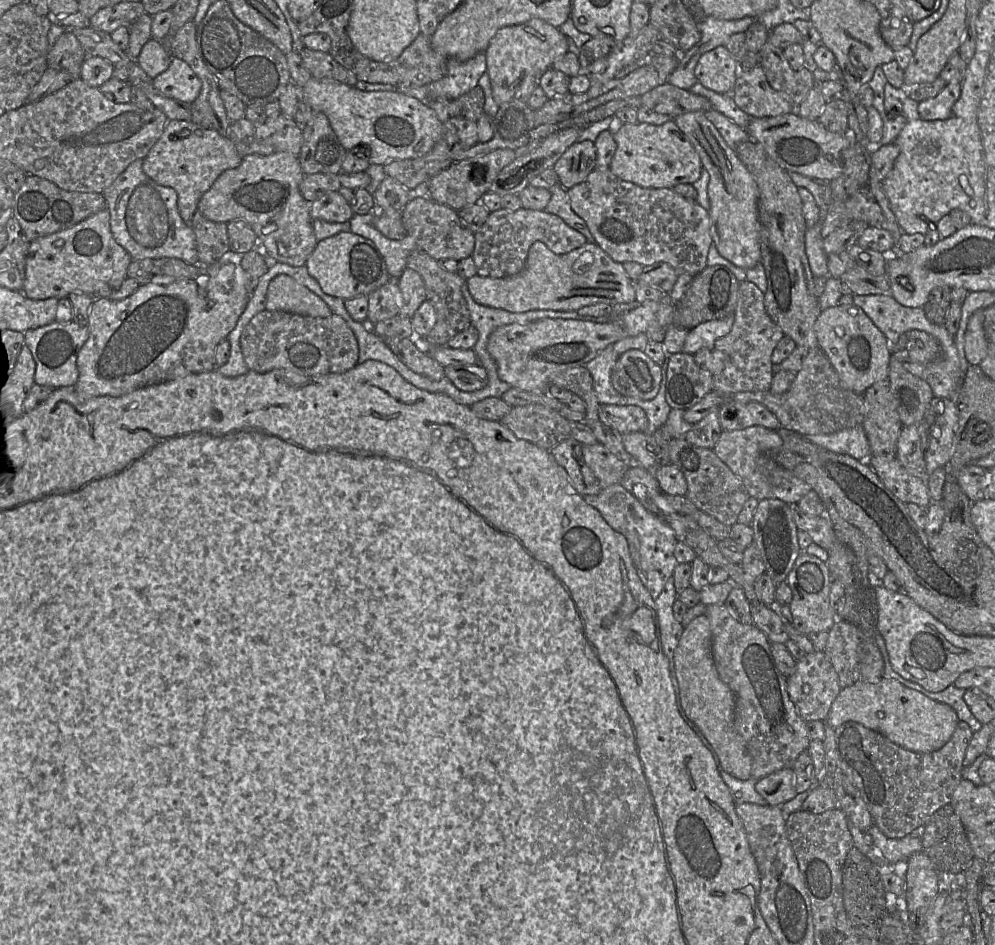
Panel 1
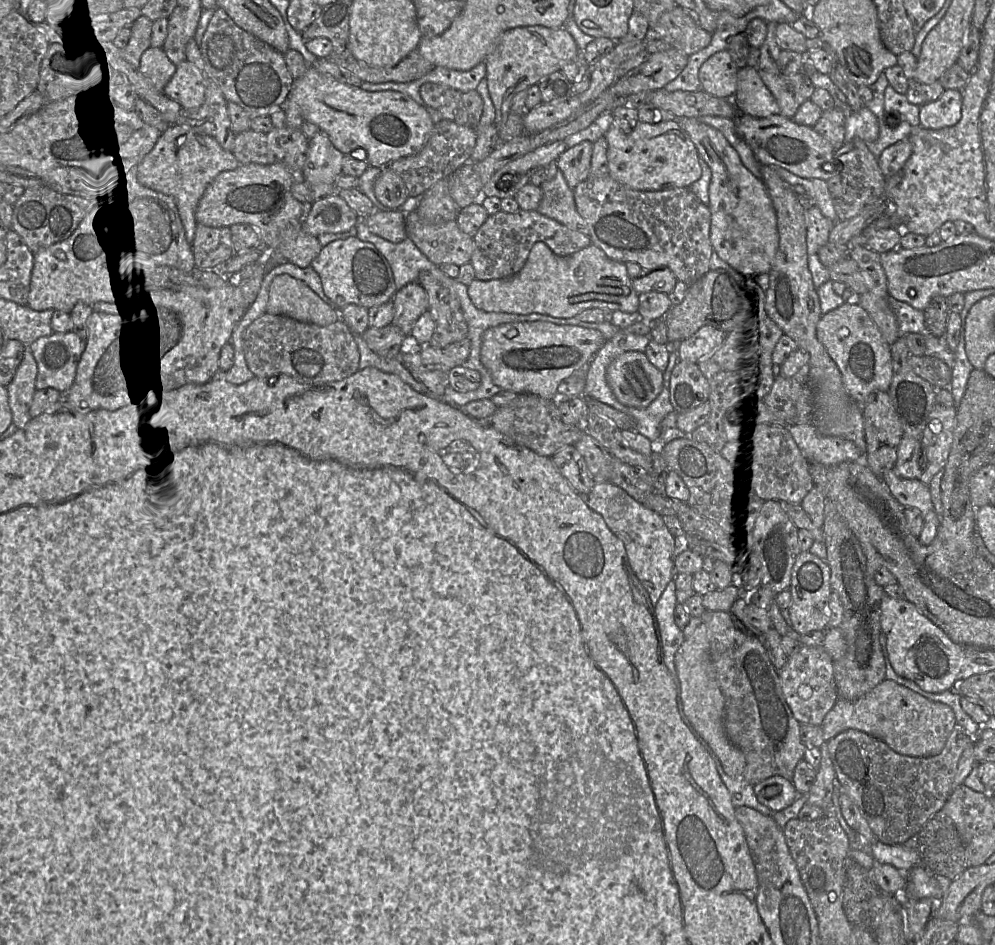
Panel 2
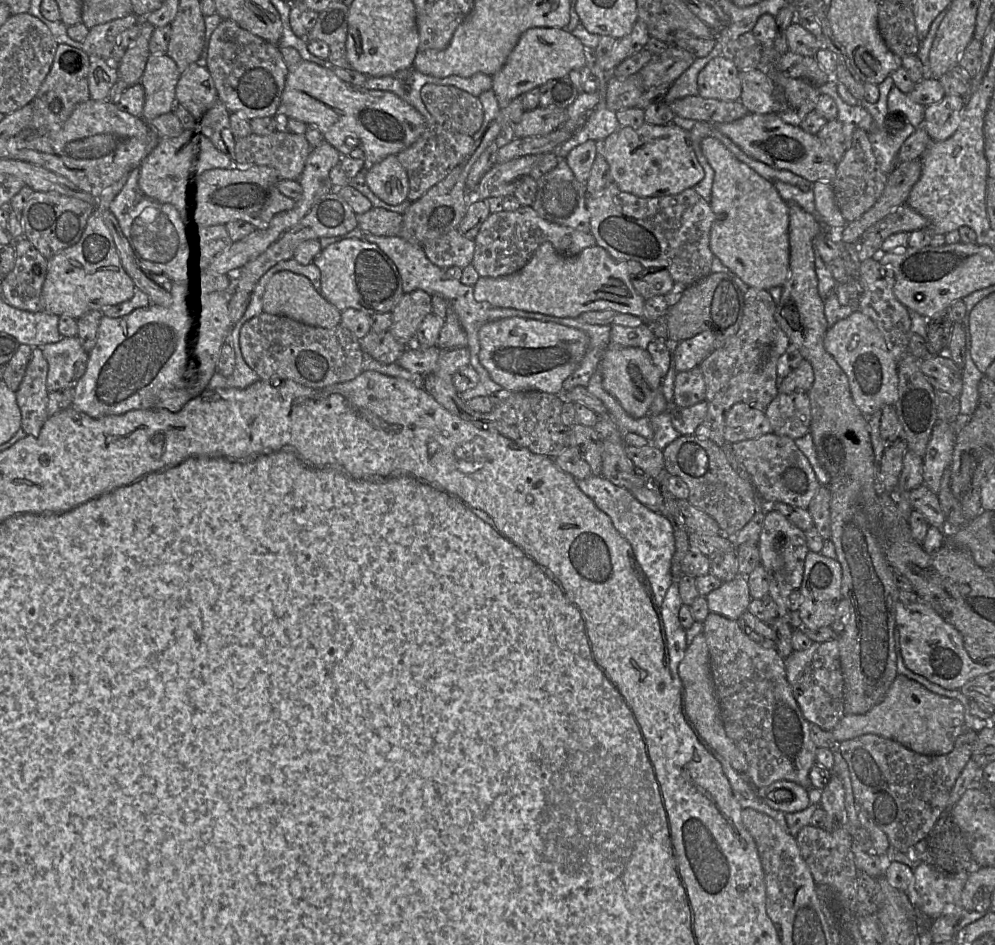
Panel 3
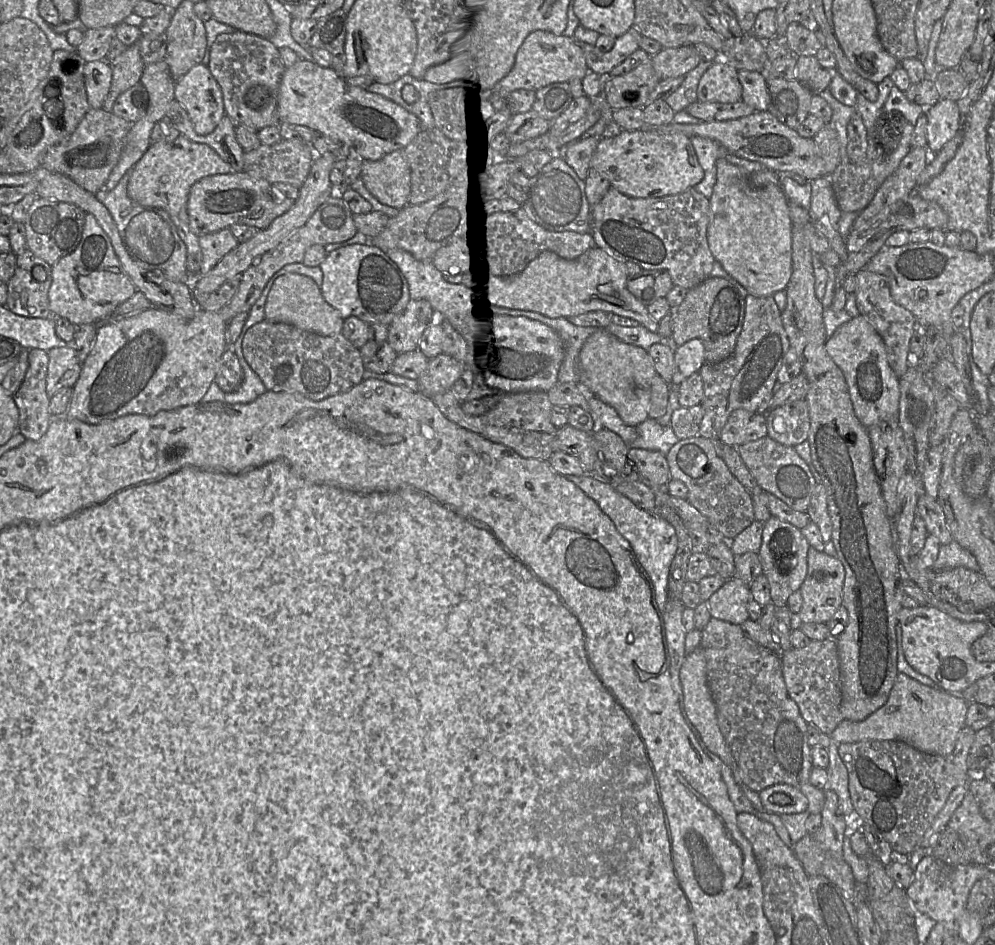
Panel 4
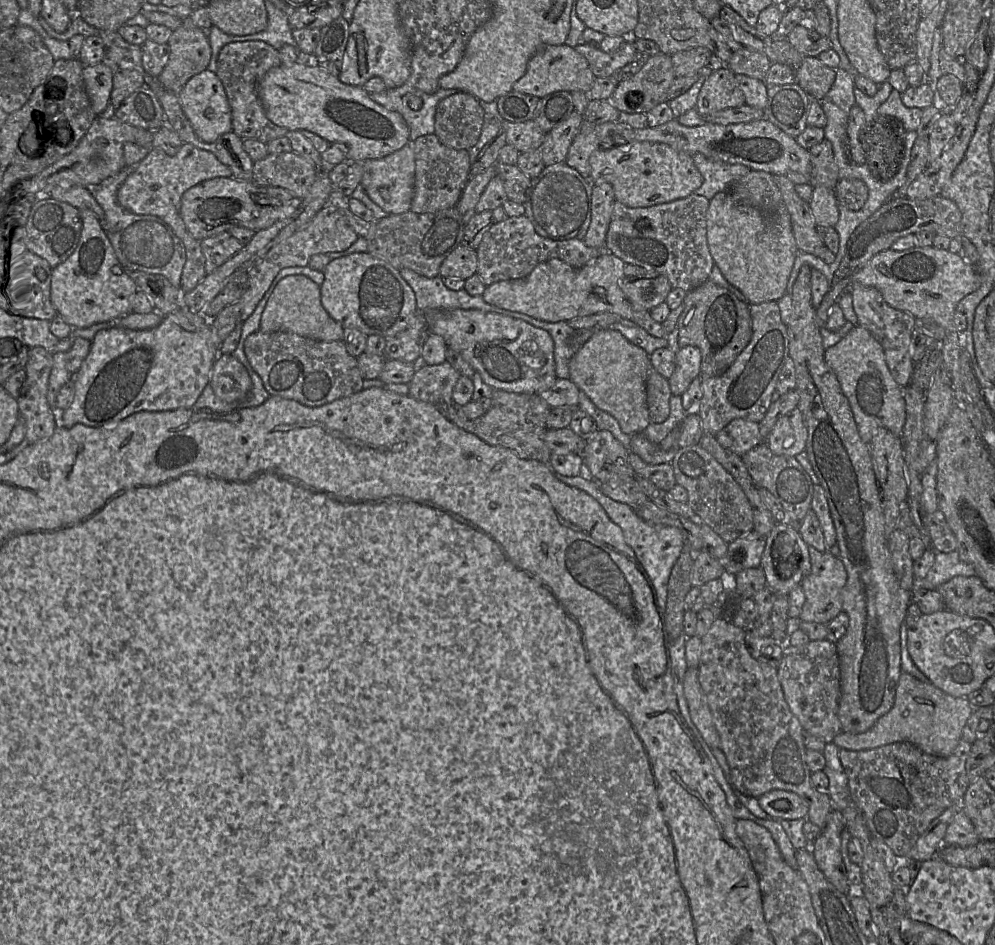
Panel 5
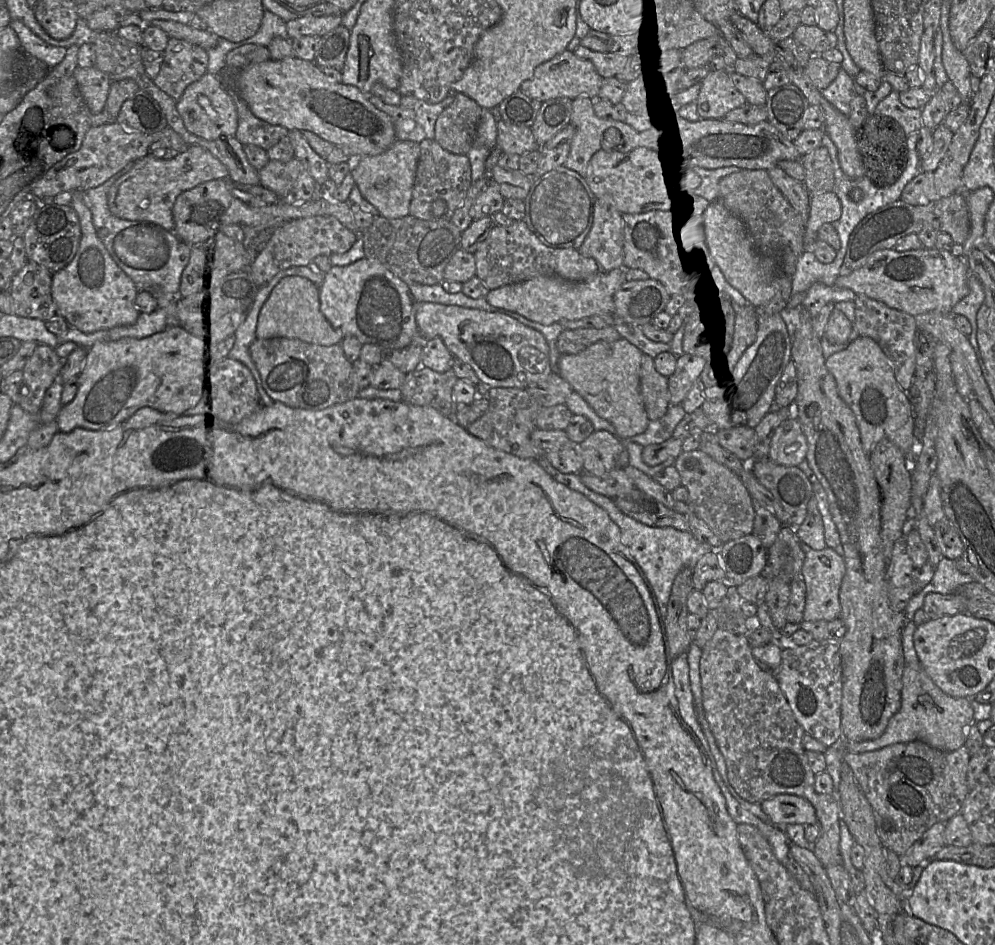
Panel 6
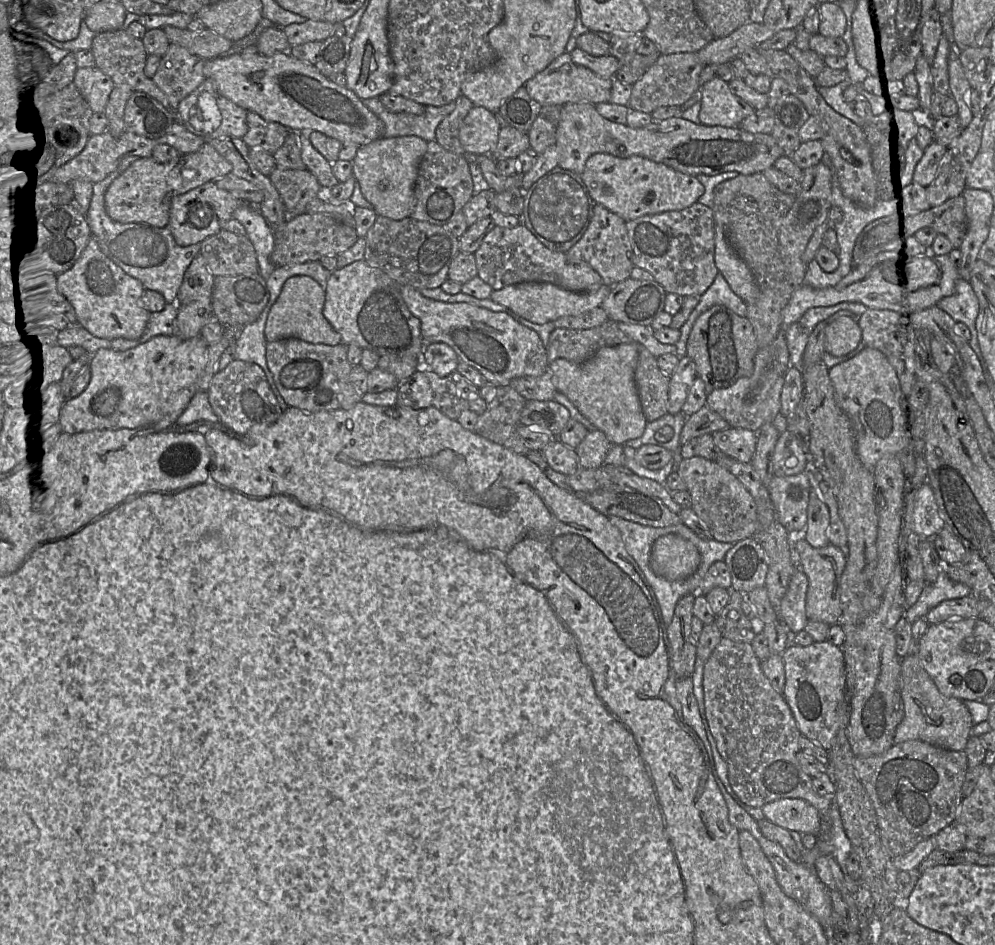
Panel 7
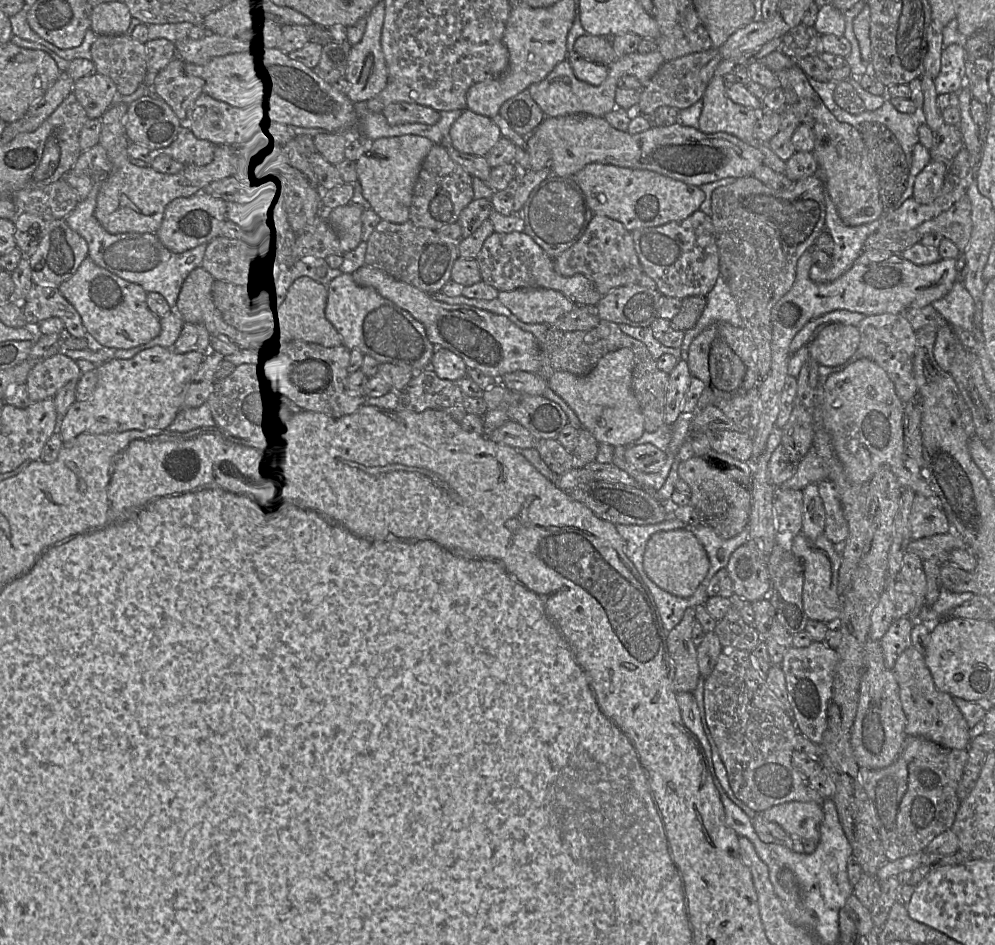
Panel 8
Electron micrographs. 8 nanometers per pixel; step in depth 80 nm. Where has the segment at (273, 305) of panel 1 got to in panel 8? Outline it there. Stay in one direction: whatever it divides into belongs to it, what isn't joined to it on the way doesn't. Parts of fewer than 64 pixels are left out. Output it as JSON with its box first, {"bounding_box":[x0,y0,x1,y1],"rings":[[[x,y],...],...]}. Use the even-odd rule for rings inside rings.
{"bounding_box":[265,277,342,348],"rings":[[[300,277],[293,281],[268,318],[265,330],[267,348],[290,341],[313,343],[327,348],[342,345],[341,336],[325,317],[326,302],[327,287],[309,277]]]}

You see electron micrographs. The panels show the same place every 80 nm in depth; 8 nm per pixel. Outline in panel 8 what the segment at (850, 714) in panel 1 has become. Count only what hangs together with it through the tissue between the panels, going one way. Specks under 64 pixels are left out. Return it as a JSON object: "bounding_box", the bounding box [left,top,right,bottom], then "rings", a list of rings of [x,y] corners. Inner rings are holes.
{"bounding_box":[892,646,971,750],"rings":[[[911,646],[900,654],[892,671],[899,686],[899,697],[906,716],[907,737],[920,736],[949,749],[967,750],[971,742],[970,727],[953,697],[936,688],[924,655]]]}

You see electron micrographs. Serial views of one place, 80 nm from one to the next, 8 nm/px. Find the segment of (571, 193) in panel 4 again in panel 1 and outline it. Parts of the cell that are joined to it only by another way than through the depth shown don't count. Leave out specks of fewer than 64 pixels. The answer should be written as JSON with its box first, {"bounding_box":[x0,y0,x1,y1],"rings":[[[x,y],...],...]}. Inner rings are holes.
{"bounding_box":[544,182,595,243],"rings":[[[558,182],[549,190],[552,196],[544,211],[559,216],[568,226],[583,234],[587,242],[595,243],[594,237],[590,233],[585,221],[571,208],[567,193],[568,189],[565,189]]]}

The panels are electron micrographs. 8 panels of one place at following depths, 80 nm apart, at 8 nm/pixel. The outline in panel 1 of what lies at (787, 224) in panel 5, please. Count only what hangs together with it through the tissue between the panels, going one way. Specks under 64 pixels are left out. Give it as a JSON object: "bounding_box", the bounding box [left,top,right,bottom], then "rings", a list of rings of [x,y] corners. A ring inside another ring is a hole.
{"bounding_box":[674,111,761,270],"rings":[[[695,111],[679,115],[674,122],[689,139],[698,153],[702,166],[708,171],[709,183],[707,187],[710,208],[710,235],[712,243],[716,246],[719,254],[734,265],[747,270],[761,262],[759,245],[760,222],[758,218],[759,189],[757,183],[746,166],[741,162],[736,151],[730,148],[716,127],[710,122],[705,112]]]}

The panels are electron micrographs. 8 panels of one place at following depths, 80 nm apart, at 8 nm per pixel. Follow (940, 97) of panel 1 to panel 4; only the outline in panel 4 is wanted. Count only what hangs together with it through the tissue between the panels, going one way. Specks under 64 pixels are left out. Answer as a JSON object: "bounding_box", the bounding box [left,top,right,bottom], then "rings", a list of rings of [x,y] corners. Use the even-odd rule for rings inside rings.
{"bounding_box":[925,99,962,155],"rings":[[[941,99],[930,108],[925,108],[928,119],[927,149],[936,155],[962,127],[962,115],[957,102]]]}

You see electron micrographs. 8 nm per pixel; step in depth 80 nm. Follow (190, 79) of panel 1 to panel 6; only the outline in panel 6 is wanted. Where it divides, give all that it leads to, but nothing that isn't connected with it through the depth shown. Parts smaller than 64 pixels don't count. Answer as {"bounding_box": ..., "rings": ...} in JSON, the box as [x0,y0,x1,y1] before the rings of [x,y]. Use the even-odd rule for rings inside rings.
{"bounding_box":[177,73,238,140],"rings":[[[205,73],[191,83],[177,102],[177,110],[186,129],[205,140],[215,140],[222,136],[235,136],[238,127],[238,114],[235,103],[224,88],[222,80],[215,74]]]}

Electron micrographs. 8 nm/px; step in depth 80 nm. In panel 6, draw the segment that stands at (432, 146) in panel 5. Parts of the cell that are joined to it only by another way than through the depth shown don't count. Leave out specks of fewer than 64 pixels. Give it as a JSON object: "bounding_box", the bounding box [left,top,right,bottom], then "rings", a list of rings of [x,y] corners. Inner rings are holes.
{"bounding_box":[410,139,472,220],"rings":[[[424,139],[419,145],[420,157],[410,203],[410,215],[422,220],[450,220],[472,184],[469,158],[465,154],[445,150],[435,139]]]}

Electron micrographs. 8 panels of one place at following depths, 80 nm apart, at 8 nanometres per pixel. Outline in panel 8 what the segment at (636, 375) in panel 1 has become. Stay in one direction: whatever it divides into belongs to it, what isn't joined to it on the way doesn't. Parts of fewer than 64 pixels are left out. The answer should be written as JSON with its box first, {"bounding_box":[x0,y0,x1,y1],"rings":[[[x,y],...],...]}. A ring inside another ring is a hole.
{"bounding_box":[548,348,644,446],"rings":[[[629,348],[609,352],[597,363],[586,376],[576,376],[569,372],[555,372],[548,380],[548,387],[560,396],[575,412],[584,429],[588,430],[598,443],[616,446],[630,446],[644,433],[644,417],[632,389],[634,353]]]}

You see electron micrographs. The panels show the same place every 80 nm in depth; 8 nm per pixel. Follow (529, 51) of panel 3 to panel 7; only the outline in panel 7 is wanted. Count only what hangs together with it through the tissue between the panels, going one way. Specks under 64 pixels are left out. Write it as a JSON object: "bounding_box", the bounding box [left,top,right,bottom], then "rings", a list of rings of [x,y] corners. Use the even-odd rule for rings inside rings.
{"bounding_box":[524,52,612,106],"rings":[[[568,52],[551,62],[543,71],[524,84],[530,97],[542,106],[559,105],[568,103],[608,103],[611,98],[612,79],[603,79],[590,69],[577,65],[572,61]]]}

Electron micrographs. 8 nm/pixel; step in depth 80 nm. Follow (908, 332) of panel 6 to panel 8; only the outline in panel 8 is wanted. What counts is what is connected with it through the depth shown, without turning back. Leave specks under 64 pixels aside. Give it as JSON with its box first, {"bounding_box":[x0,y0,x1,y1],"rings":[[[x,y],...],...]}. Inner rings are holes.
{"bounding_box":[847,314,918,404],"rings":[[[878,314],[865,316],[858,325],[860,344],[847,365],[860,358],[867,358],[879,365],[893,382],[896,394],[903,404],[918,395],[918,387],[914,376],[913,362],[916,349],[916,331],[901,314]]]}

